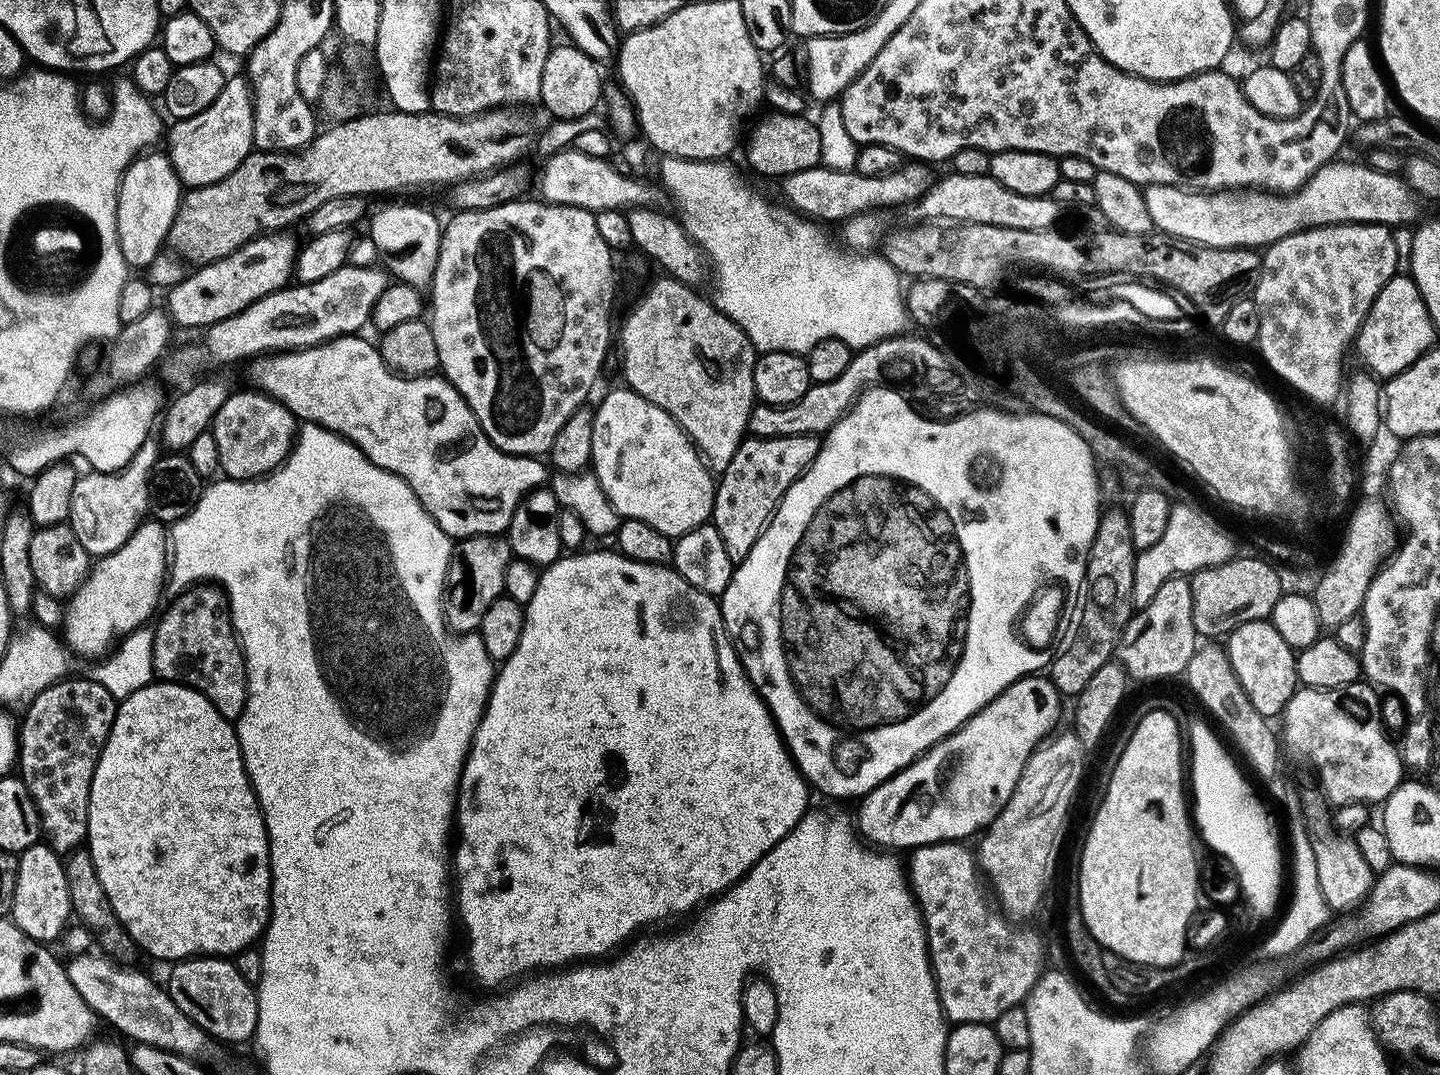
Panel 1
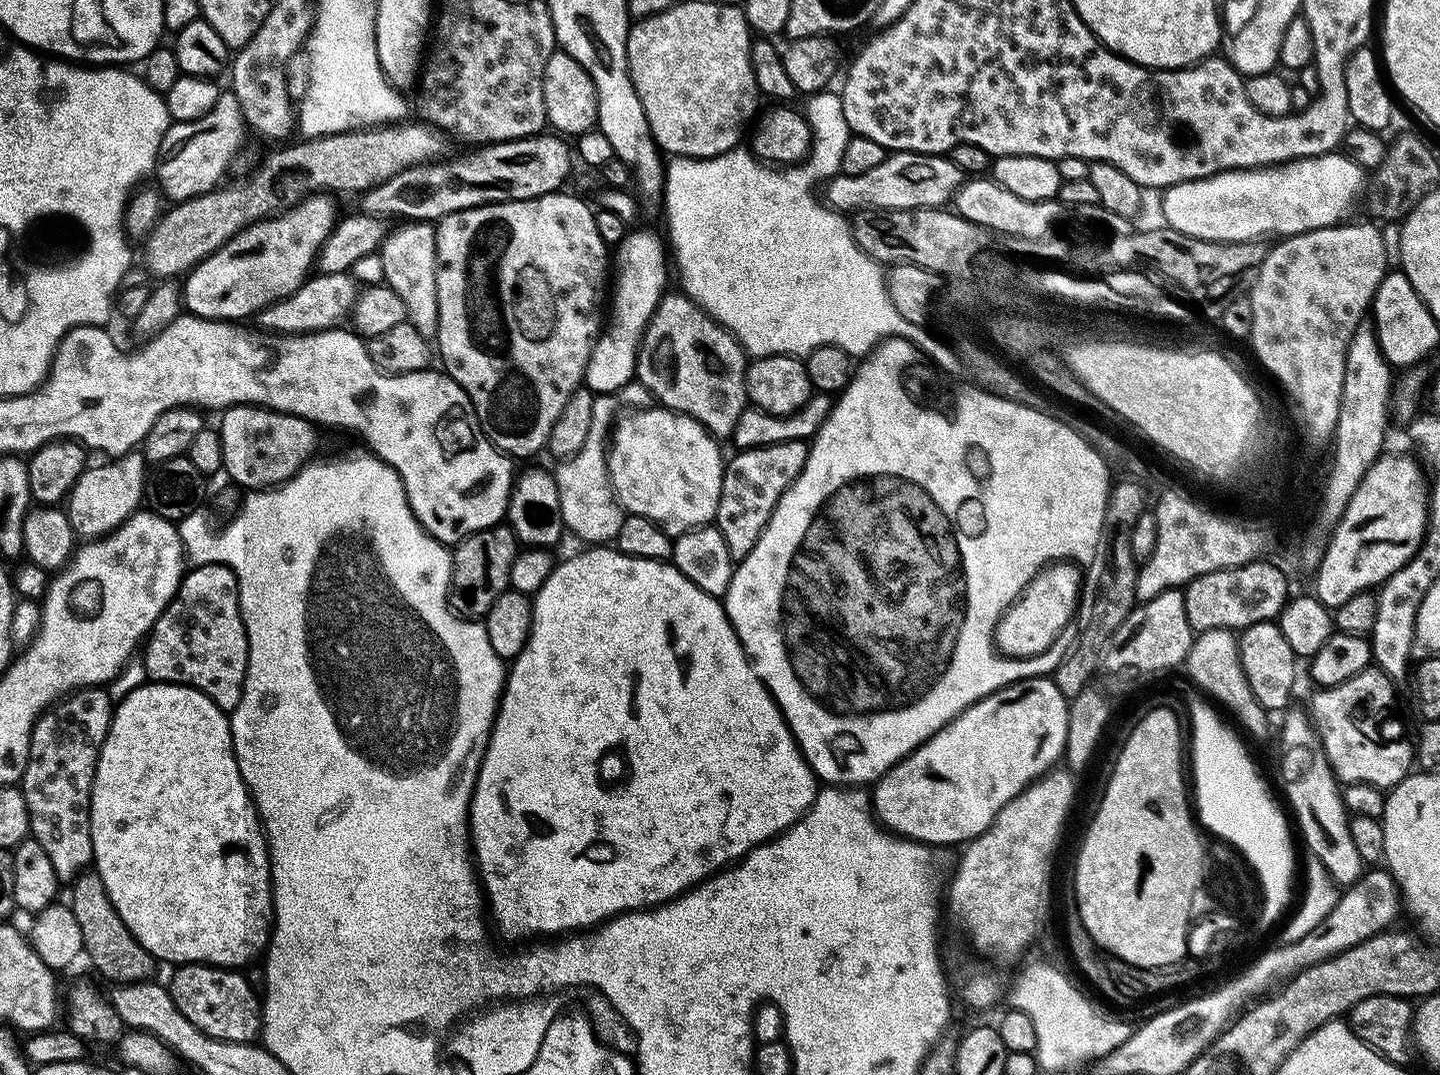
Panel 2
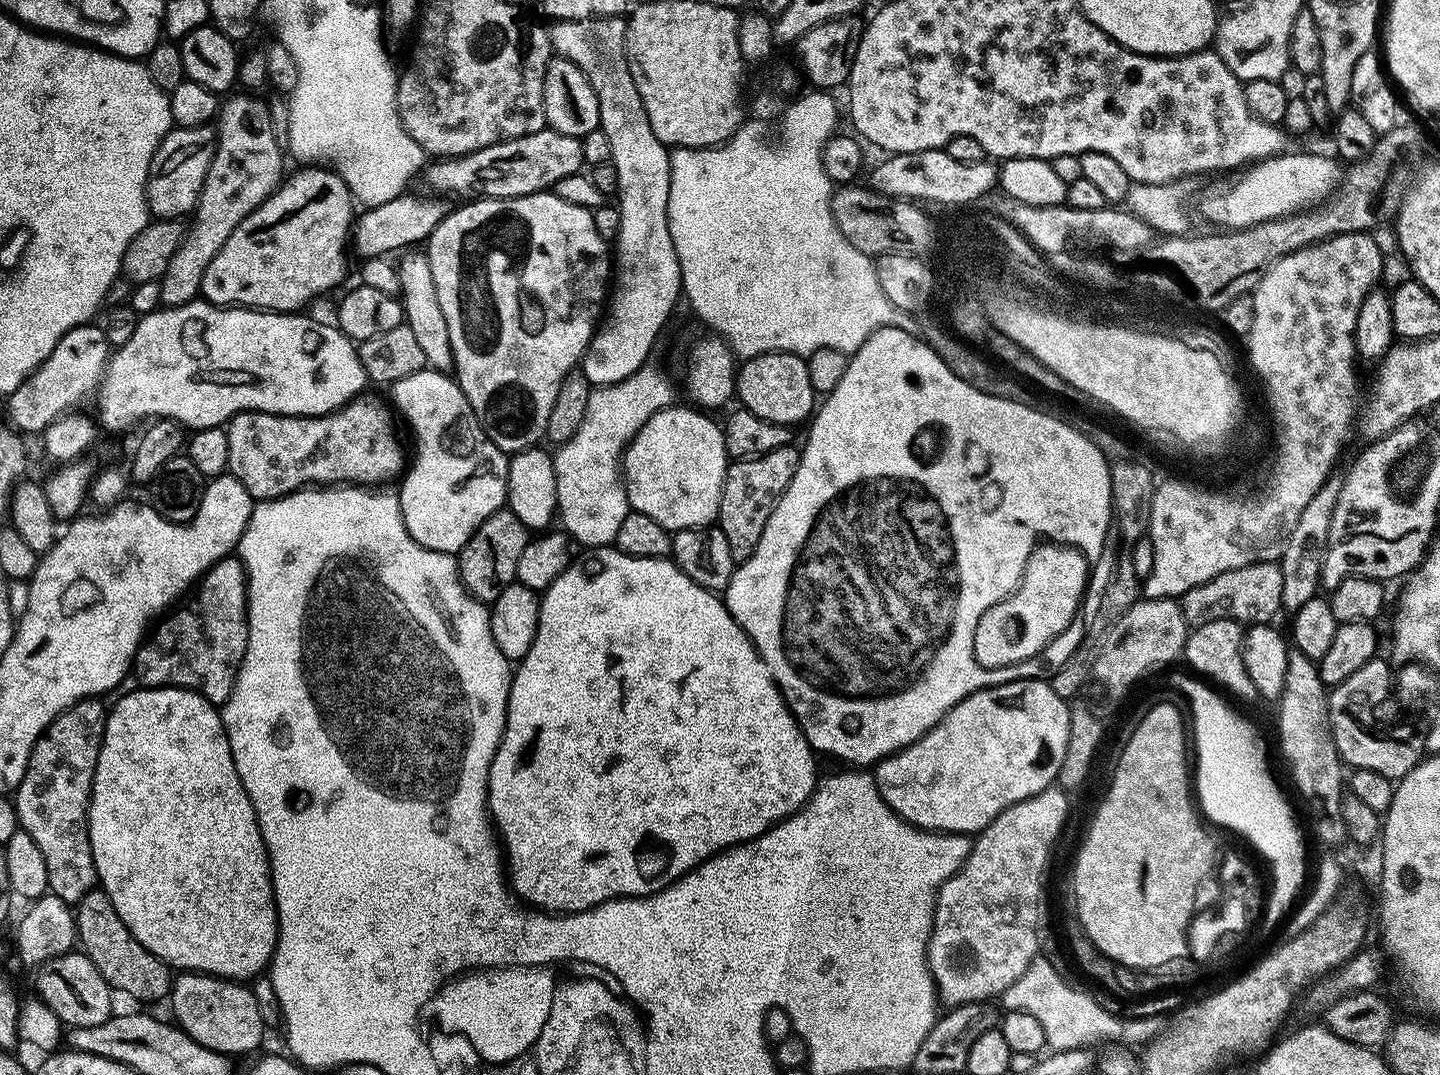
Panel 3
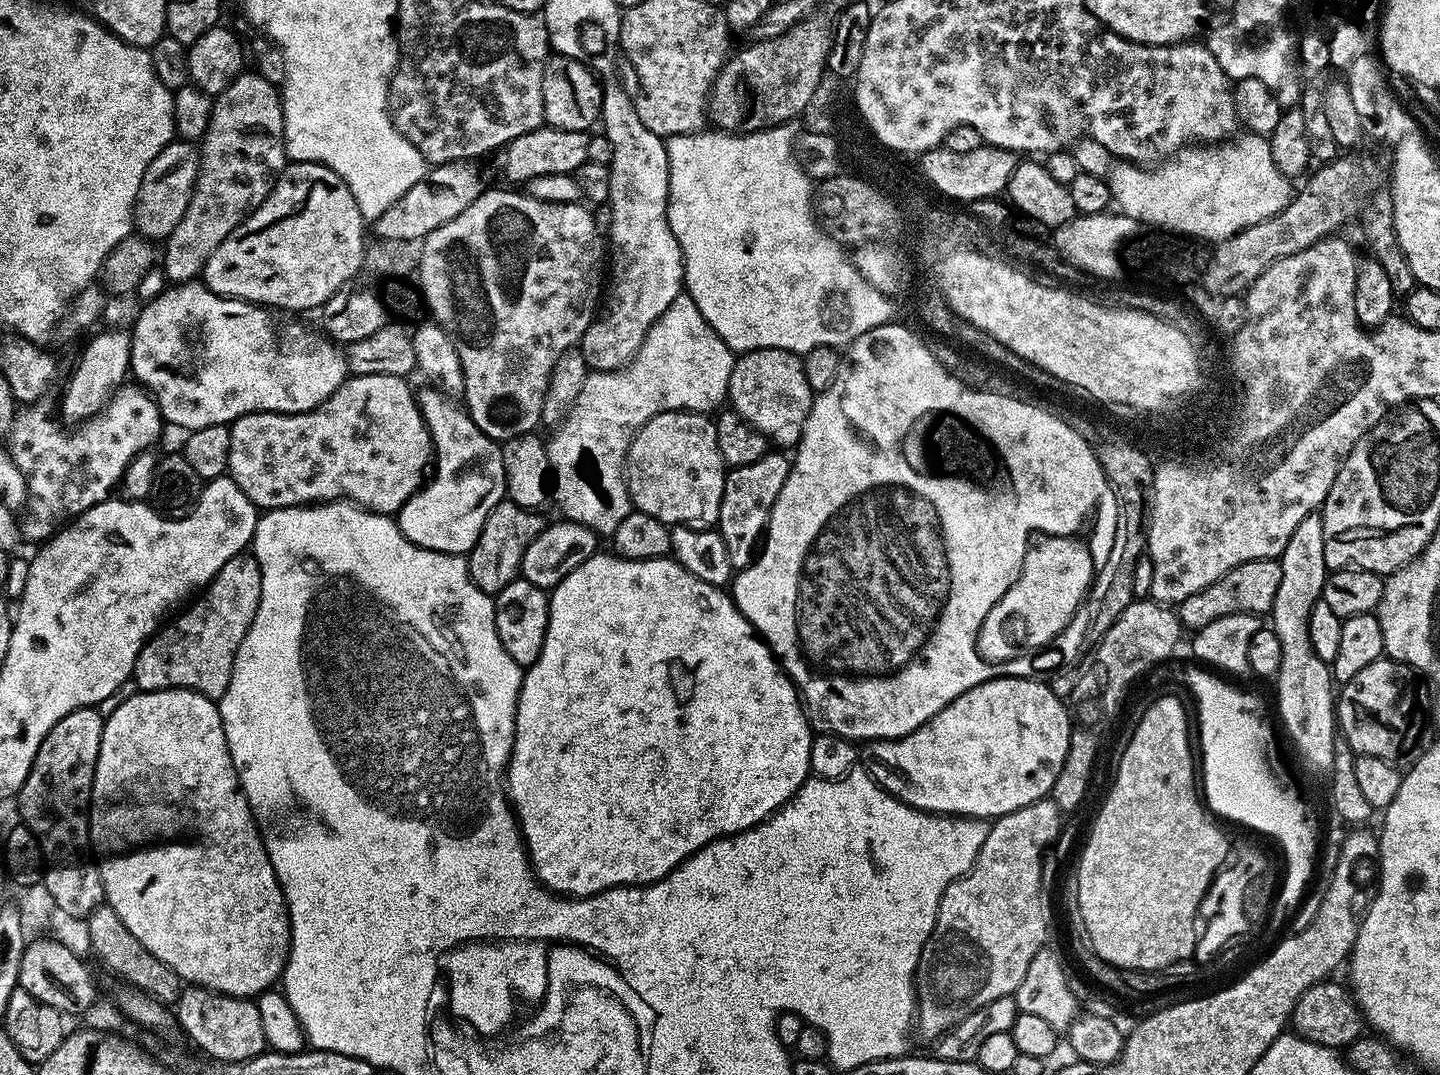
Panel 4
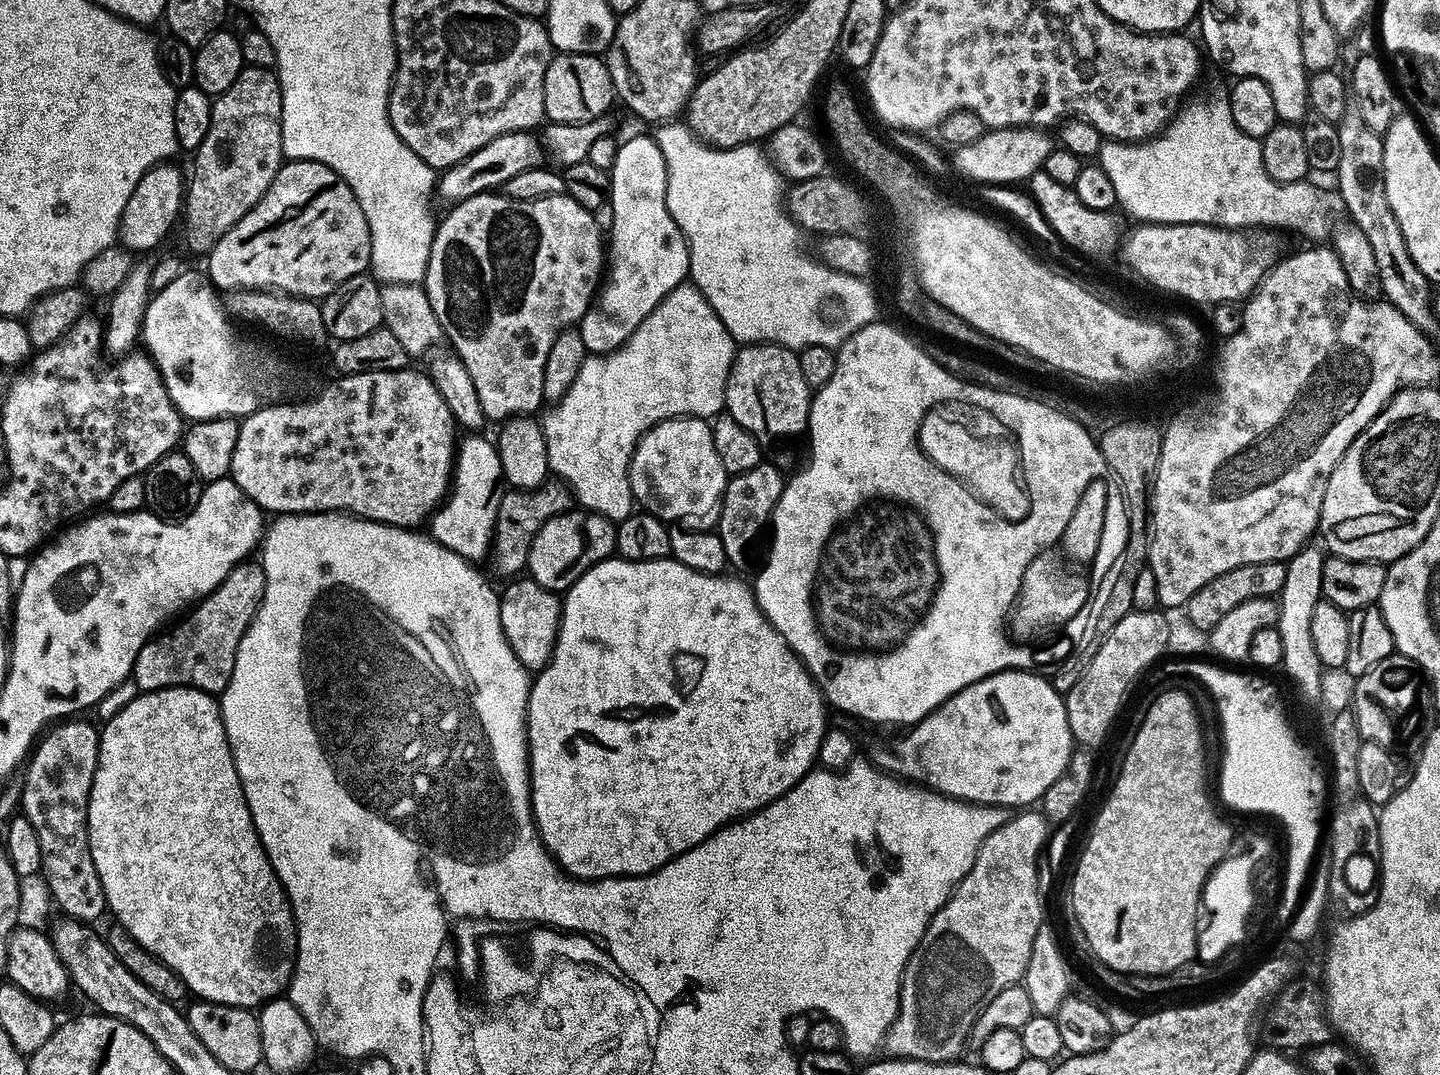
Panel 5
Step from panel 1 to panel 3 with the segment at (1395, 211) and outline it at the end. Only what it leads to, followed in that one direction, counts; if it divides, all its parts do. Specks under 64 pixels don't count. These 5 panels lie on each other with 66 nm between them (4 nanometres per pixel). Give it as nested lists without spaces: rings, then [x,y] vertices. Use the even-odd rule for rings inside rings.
[[[1292,155],[1275,156],[1272,160],[1257,163],[1243,173],[1245,176],[1237,184],[1210,193],[1204,200],[1205,218],[1217,224],[1217,229],[1239,230],[1294,216],[1328,201],[1342,183],[1341,165],[1331,155]]]

